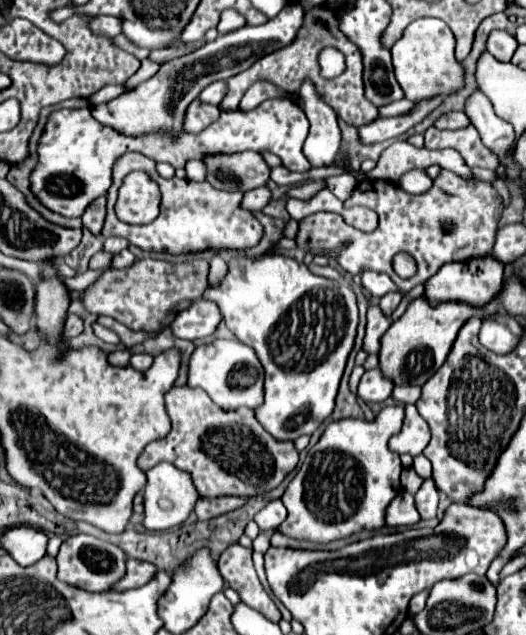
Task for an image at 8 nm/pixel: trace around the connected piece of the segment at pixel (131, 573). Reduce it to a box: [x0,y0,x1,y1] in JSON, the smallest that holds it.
[115,558,157,590]

